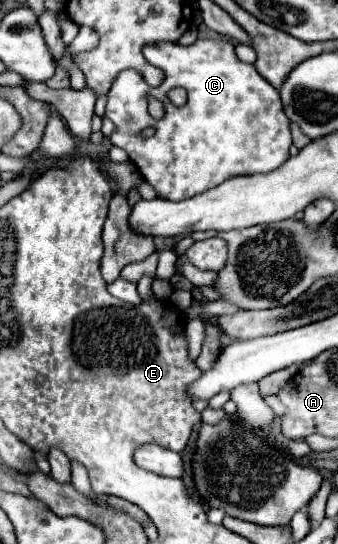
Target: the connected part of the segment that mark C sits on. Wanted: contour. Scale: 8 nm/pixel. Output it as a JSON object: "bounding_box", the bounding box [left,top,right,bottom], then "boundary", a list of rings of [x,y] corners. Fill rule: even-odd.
{"bounding_box":[106,40,292,200],"boundary":[[[196,40],[190,46],[174,42],[146,44],[142,50],[144,58],[164,72],[164,82],[158,88],[150,88],[136,70],[124,70],[112,82],[108,92],[106,116],[114,122],[116,130],[108,136],[112,146],[128,152],[132,164],[140,170],[144,180],[156,188],[156,192],[166,200],[186,200],[204,190],[210,190],[230,176],[272,172],[288,158],[288,148],[292,144],[290,120],[286,118],[280,102],[278,90],[268,84],[252,64],[238,60],[234,46],[226,40]],[[180,86],[188,92],[188,102],[184,106],[174,106],[166,92]],[[148,96],[154,96],[164,104],[164,118],[154,120],[148,114]],[[154,128],[154,136],[144,138],[142,130]]]}

